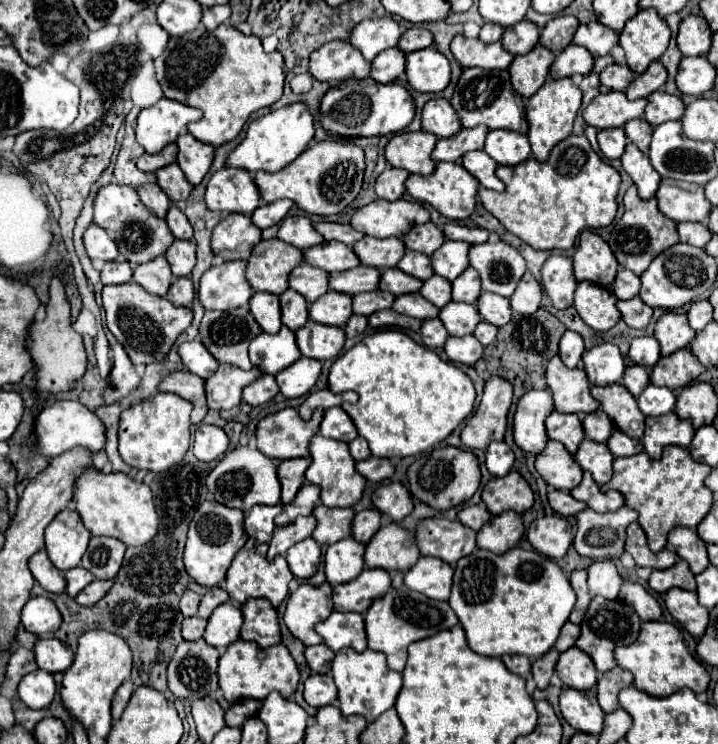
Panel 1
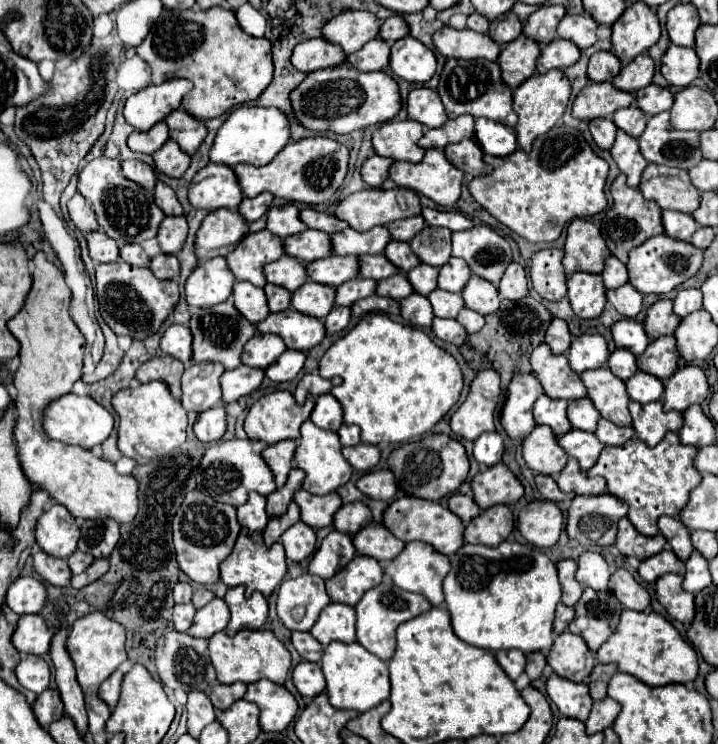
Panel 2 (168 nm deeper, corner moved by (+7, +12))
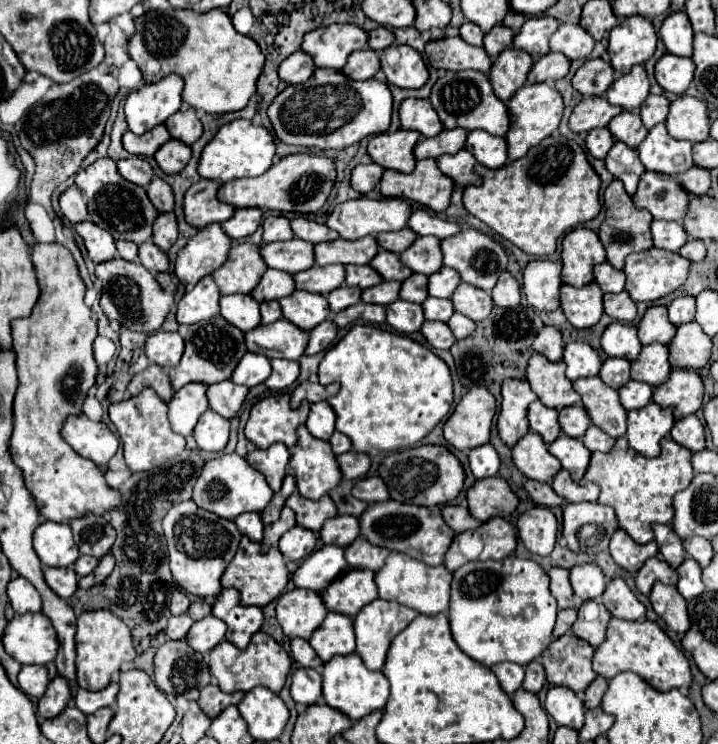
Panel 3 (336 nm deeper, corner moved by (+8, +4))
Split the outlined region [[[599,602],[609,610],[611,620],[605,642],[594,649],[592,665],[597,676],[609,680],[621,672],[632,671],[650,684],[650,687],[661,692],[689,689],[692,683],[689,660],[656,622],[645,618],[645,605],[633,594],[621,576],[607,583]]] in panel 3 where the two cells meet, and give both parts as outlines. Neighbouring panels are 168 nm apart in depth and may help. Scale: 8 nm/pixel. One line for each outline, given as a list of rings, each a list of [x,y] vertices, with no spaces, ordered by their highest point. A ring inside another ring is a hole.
[[[621,576],[607,583],[599,602],[606,606],[611,617],[627,621],[645,619],[645,605],[633,594]]]
[[[611,617],[606,631],[606,640],[594,649],[593,670],[597,676],[609,680],[624,671],[632,671],[642,677],[650,687],[661,692],[671,689],[686,691],[692,683],[689,660],[678,649],[656,622],[641,619],[627,621]]]

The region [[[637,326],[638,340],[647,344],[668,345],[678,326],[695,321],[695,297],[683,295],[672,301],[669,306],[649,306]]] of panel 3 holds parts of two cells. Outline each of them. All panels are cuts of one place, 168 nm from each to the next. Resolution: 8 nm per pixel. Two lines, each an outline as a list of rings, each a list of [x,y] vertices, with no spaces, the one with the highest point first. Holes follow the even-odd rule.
[[[683,295],[672,301],[668,309],[668,320],[674,326],[681,326],[681,324],[686,324],[686,322],[695,321],[696,315],[696,303],[695,297]]]
[[[649,306],[637,326],[638,340],[647,344],[659,343],[668,345],[675,336],[677,326],[668,320],[668,309],[666,306]]]

